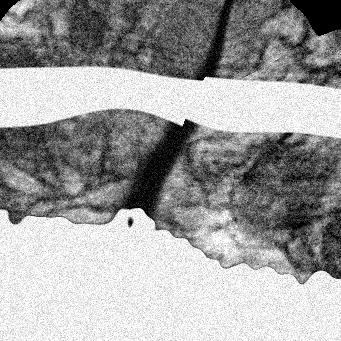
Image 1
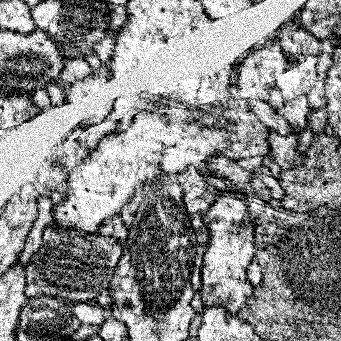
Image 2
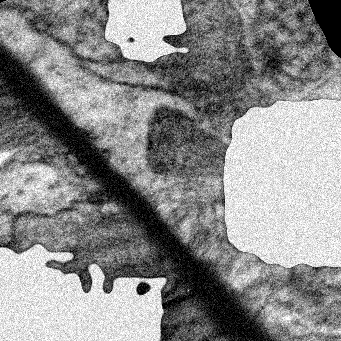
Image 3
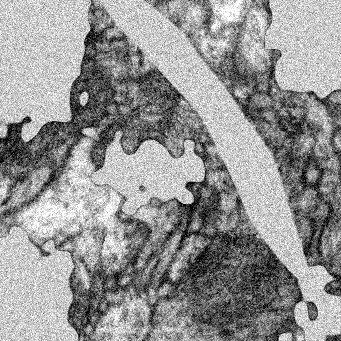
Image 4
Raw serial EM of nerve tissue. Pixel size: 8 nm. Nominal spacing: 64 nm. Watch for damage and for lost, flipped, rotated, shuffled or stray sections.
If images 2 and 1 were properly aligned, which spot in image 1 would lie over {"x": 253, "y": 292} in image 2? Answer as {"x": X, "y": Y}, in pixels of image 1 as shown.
{"x": 231, "y": 66}

